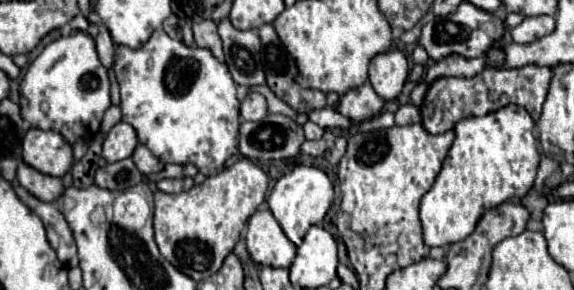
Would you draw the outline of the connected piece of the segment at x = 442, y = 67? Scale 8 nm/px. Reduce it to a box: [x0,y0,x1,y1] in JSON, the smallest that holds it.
[425,54,487,84]

